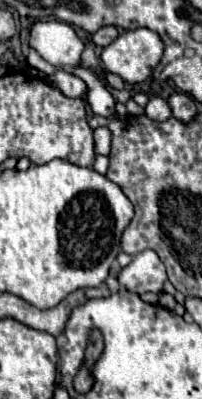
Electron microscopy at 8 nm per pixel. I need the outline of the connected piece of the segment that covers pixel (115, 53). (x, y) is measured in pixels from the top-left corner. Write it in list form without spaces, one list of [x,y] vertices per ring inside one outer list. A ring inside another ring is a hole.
[[[150,29],[124,31],[114,43],[104,47],[102,63],[126,83],[142,83],[150,77],[164,51],[158,33]]]

